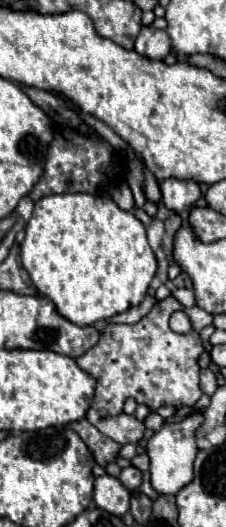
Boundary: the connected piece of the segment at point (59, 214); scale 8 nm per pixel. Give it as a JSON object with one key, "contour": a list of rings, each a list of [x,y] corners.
{"contour":[[[91,193],[49,195],[35,203],[21,243],[21,265],[37,291],[49,297],[57,311],[79,327],[137,307],[145,299],[149,283],[157,273],[157,259],[149,247],[143,223],[131,211],[119,209],[113,199]]]}

